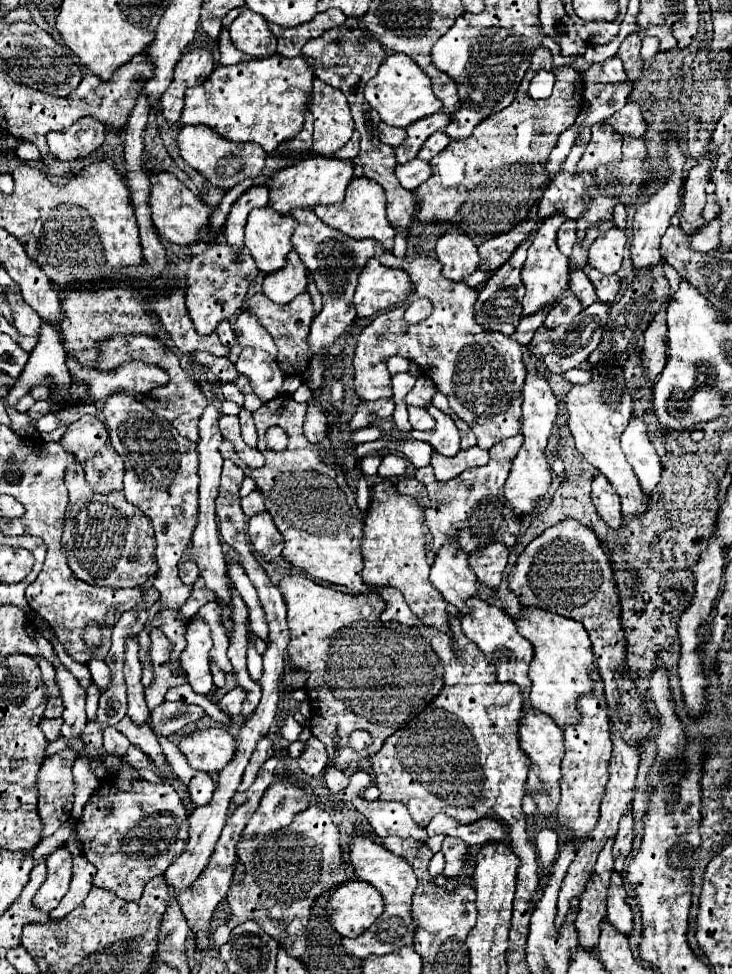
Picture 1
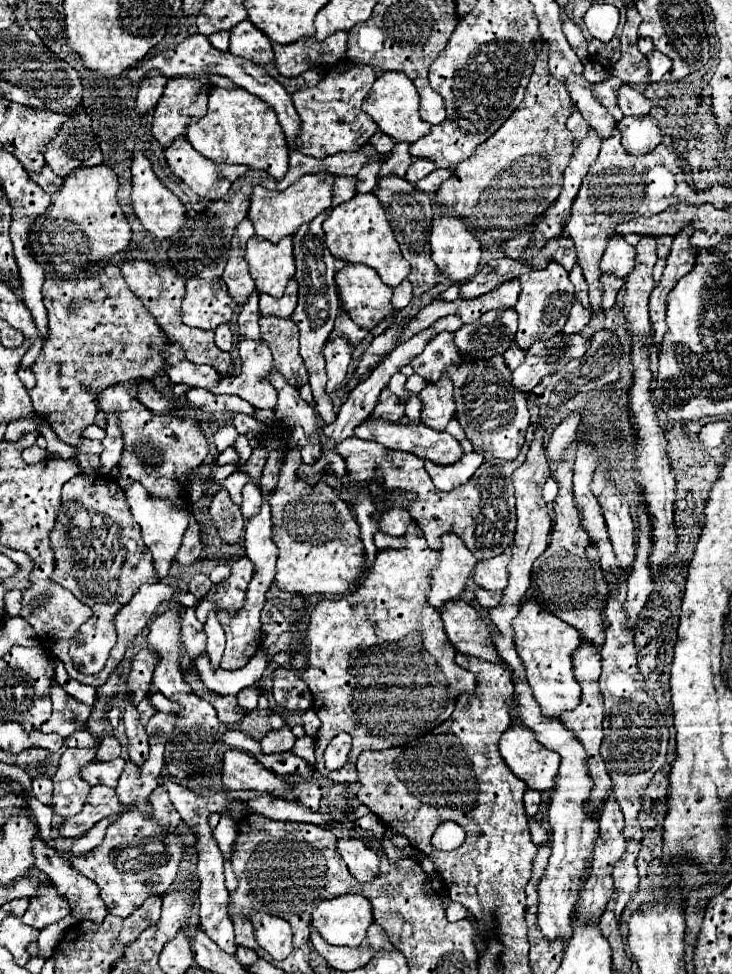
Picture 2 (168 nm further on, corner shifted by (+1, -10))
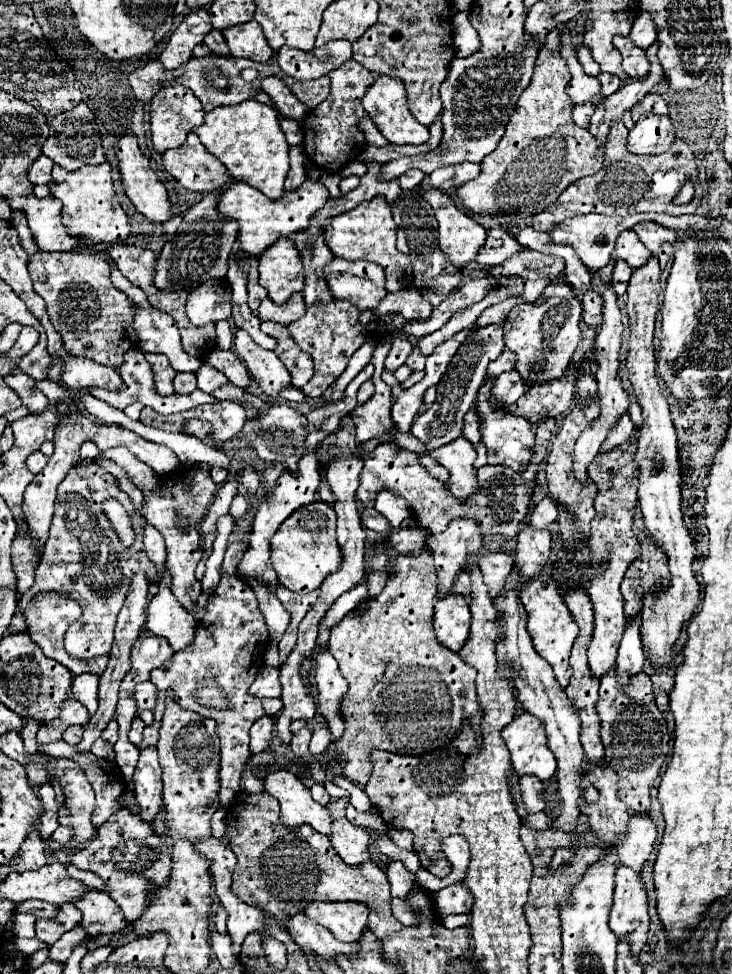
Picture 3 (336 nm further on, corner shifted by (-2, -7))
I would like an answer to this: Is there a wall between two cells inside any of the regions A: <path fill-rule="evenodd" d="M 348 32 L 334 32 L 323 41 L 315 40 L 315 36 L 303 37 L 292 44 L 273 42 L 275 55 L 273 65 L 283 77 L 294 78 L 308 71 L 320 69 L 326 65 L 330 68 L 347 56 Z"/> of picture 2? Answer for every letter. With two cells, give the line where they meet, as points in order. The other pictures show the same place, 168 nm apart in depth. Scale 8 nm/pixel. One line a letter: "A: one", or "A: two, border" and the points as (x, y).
A: one

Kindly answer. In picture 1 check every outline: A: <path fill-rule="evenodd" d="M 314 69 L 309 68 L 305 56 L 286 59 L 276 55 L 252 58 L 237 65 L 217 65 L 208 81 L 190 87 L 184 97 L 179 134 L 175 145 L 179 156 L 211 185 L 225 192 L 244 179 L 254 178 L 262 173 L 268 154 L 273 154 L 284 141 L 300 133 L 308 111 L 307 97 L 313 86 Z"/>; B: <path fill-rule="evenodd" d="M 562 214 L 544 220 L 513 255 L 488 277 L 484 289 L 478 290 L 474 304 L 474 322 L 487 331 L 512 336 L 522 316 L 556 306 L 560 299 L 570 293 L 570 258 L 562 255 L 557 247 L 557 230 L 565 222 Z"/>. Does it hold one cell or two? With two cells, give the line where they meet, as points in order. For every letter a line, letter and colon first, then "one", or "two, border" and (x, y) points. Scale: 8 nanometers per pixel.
A: two, border (180, 126), (182, 124), (208, 126), (222, 138), (235, 142), (252, 141), (268, 153)
B: two, border (537, 229), (526, 249), (525, 259), (519, 273), (525, 292), (520, 301), (522, 315)

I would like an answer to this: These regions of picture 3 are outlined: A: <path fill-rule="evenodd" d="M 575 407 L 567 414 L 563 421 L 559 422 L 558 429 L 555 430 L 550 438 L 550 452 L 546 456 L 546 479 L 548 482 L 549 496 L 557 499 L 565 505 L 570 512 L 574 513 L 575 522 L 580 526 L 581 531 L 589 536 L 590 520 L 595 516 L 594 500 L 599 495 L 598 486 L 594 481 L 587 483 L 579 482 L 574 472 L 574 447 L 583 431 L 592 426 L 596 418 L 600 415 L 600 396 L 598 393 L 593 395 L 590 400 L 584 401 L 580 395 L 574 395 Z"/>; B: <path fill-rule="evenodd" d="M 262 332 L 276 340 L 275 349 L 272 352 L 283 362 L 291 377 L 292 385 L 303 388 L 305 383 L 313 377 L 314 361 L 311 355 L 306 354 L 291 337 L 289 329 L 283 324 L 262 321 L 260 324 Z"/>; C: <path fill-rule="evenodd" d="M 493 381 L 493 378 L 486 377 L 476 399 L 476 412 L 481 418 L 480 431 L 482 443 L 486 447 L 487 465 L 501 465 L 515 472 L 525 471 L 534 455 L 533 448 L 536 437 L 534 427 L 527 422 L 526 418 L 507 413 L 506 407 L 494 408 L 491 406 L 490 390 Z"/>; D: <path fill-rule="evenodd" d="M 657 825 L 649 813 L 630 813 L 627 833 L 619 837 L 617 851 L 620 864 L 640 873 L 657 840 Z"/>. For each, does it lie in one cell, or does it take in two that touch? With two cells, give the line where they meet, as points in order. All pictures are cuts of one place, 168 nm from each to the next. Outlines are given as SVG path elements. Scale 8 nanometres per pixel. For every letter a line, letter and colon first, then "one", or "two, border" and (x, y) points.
A: one
B: one
C: one
D: one

